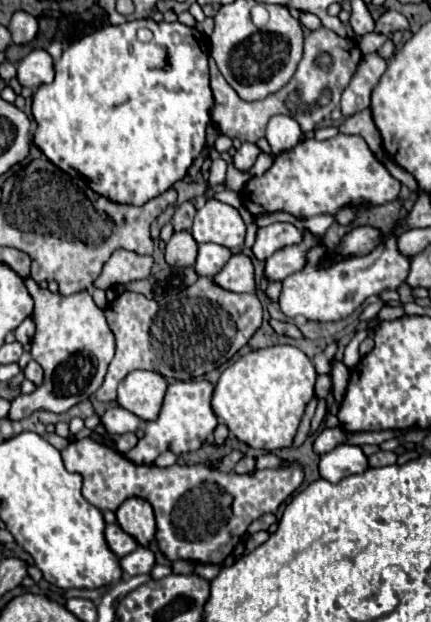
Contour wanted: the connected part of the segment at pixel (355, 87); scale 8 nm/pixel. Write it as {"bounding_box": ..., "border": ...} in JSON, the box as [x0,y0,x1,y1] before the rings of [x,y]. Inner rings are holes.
{"bounding_box":[340,53,386,117],"border":[[[372,53],[370,59],[360,61],[356,75],[352,77],[346,91],[342,93],[340,111],[344,117],[350,117],[358,111],[370,107],[370,93],[384,71],[386,71],[386,61],[380,59],[378,53]]]}

